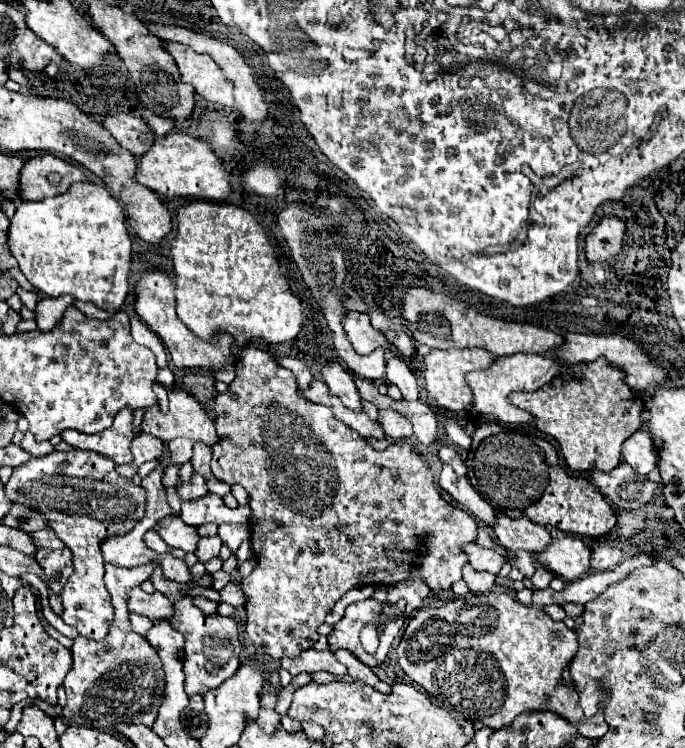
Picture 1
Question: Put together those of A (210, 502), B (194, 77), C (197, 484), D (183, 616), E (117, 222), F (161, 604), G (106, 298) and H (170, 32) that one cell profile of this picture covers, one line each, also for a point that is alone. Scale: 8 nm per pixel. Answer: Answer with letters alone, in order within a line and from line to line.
A
B
C
D
E G
F
H

